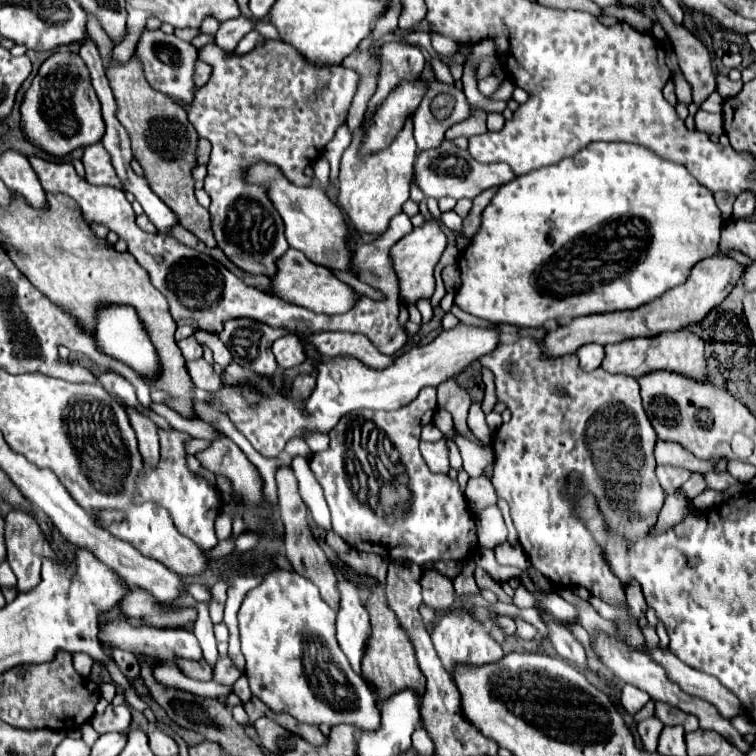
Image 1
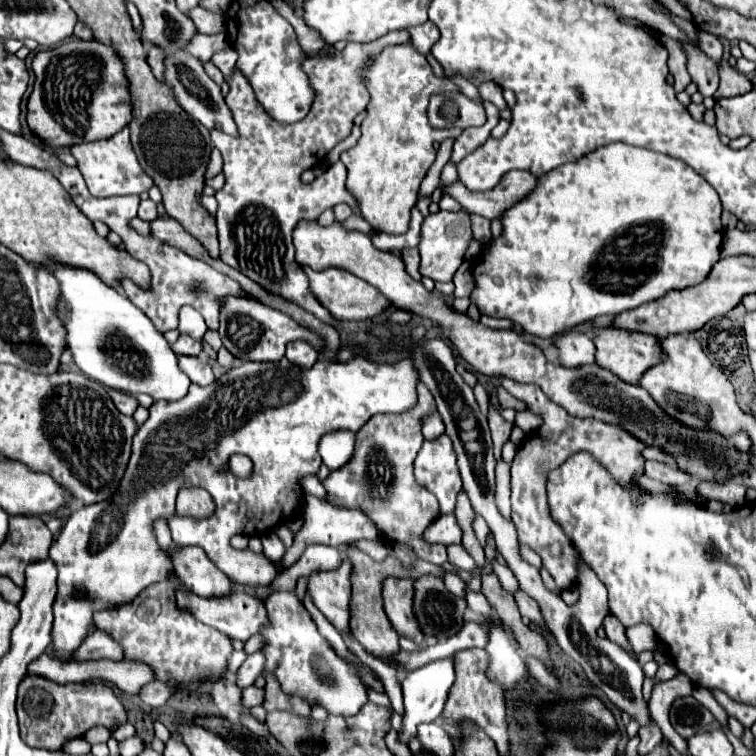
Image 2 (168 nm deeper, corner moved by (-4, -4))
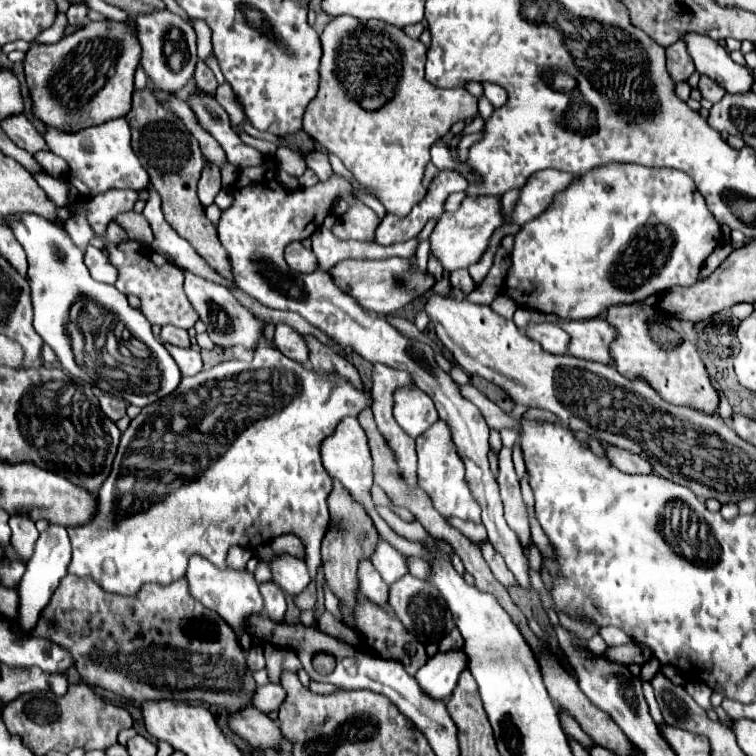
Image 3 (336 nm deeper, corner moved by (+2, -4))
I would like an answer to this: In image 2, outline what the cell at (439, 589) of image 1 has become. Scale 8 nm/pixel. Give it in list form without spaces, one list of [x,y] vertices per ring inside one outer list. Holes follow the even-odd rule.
[[[419,576],[413,582],[413,612],[419,628],[425,636],[449,638],[463,626],[463,612],[467,602],[445,590],[445,584],[437,576]]]

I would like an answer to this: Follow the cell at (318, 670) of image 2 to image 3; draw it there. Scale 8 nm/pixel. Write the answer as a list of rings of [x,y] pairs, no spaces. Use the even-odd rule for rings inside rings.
[[[263,582],[261,596],[265,602],[267,618],[271,618],[273,622],[285,622],[285,612],[287,612],[285,592],[275,582]]]

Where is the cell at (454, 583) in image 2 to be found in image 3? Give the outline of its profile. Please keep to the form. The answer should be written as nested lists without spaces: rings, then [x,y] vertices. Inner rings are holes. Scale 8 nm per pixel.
[[[411,556],[409,568],[411,568],[411,574],[417,576],[417,578],[423,578],[423,580],[429,580],[431,578],[431,566],[425,560],[421,560],[421,558]]]

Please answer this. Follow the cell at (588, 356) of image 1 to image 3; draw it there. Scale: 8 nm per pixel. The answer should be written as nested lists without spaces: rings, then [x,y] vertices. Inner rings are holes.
[[[543,322],[543,324],[529,324],[527,326],[527,336],[535,342],[541,344],[543,350],[551,354],[567,354],[571,336],[563,328],[559,328],[555,322]]]

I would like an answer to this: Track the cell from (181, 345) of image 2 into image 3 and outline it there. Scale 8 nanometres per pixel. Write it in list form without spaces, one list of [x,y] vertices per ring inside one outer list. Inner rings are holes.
[[[163,326],[161,334],[159,334],[159,340],[165,342],[165,344],[173,344],[173,346],[179,346],[179,348],[189,348],[189,334],[187,330],[183,328],[177,328],[177,326]]]

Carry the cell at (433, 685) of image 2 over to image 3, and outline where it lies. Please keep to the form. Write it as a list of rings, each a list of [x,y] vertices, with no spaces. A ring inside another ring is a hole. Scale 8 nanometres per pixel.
[[[463,650],[451,652],[437,652],[421,666],[415,674],[417,684],[421,686],[423,694],[433,700],[445,700],[451,696],[459,674],[467,668],[467,656]]]

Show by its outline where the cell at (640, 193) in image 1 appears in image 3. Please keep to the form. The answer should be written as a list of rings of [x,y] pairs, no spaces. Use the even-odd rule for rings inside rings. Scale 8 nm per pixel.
[[[601,164],[557,192],[553,202],[515,234],[511,264],[505,274],[503,294],[519,308],[533,308],[559,320],[597,318],[609,306],[643,302],[673,286],[693,286],[707,256],[719,246],[721,230],[705,206],[693,178],[677,168],[649,168],[641,164]]]

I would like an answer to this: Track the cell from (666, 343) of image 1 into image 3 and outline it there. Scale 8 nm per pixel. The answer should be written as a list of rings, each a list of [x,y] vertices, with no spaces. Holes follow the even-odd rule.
[[[605,318],[565,320],[559,322],[559,326],[571,336],[571,356],[601,364],[613,364],[609,346],[617,338],[617,330]]]

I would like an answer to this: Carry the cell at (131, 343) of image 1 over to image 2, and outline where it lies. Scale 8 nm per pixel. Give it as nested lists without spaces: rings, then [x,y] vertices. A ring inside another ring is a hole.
[[[53,262],[51,272],[61,286],[61,298],[57,302],[55,312],[65,324],[67,348],[71,350],[73,360],[83,374],[107,388],[123,390],[131,396],[149,394],[153,400],[179,400],[187,394],[191,382],[189,376],[185,376],[185,372],[181,372],[181,368],[177,366],[177,354],[171,352],[169,342],[153,326],[145,312],[141,312],[123,292],[115,290],[113,286],[107,286],[99,276],[87,272],[85,268],[73,268]],[[116,333],[127,339],[135,351],[143,353],[143,361],[147,368],[141,378],[135,378],[134,375],[123,371],[113,357],[101,351],[104,350],[107,339]]]

